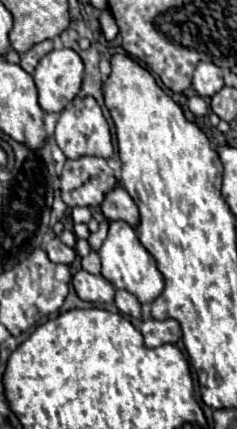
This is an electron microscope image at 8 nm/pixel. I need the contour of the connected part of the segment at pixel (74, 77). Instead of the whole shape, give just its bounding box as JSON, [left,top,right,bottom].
[34,50,84,110]

